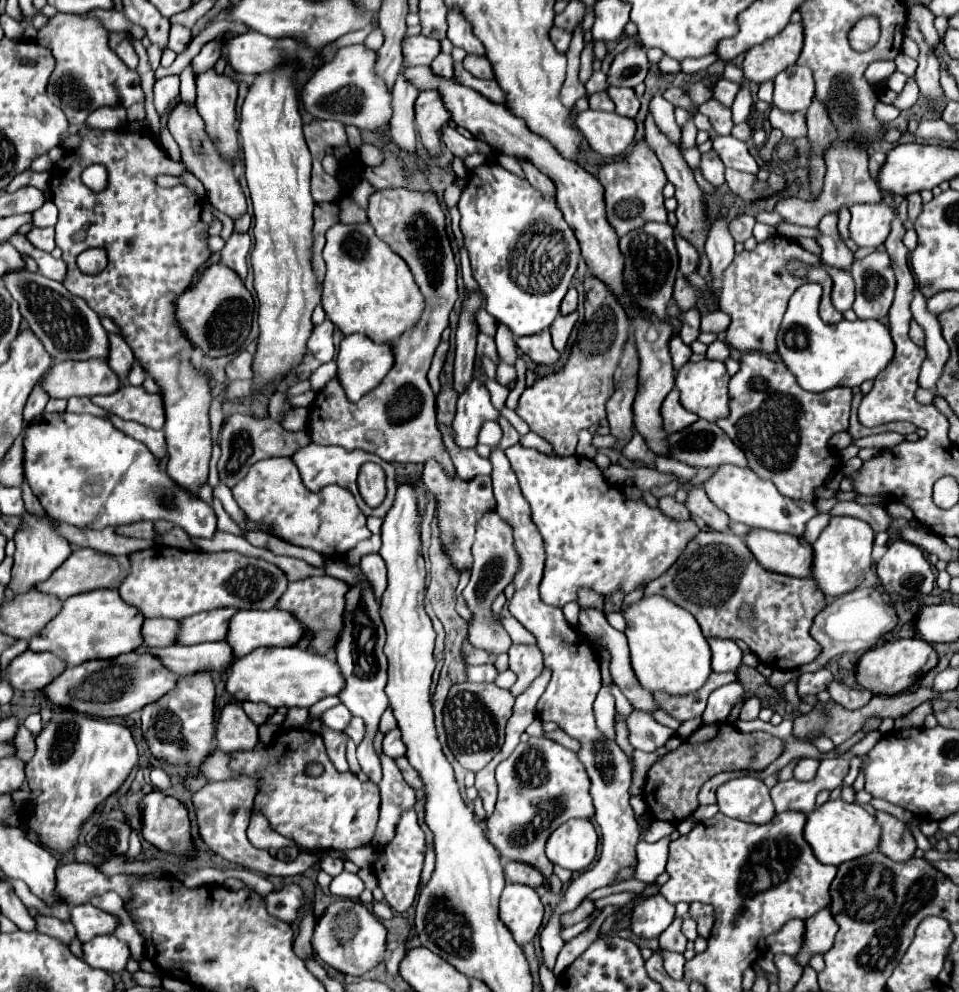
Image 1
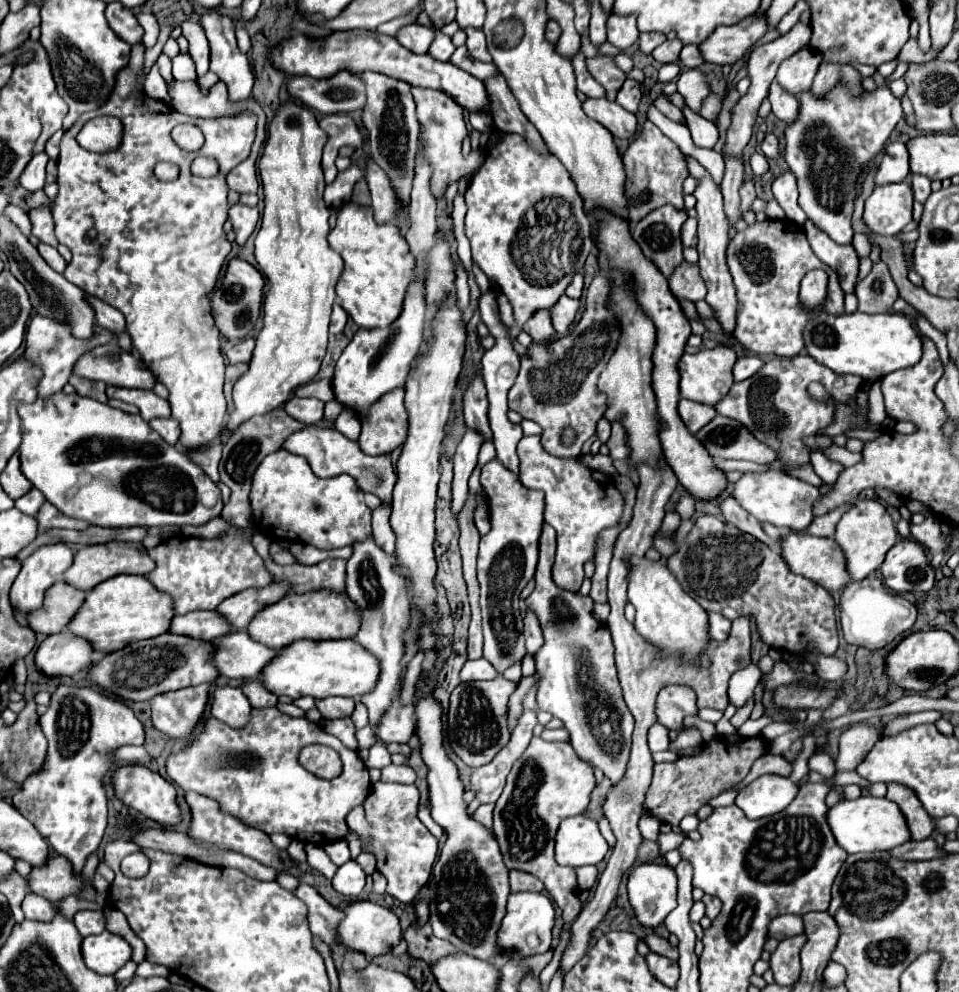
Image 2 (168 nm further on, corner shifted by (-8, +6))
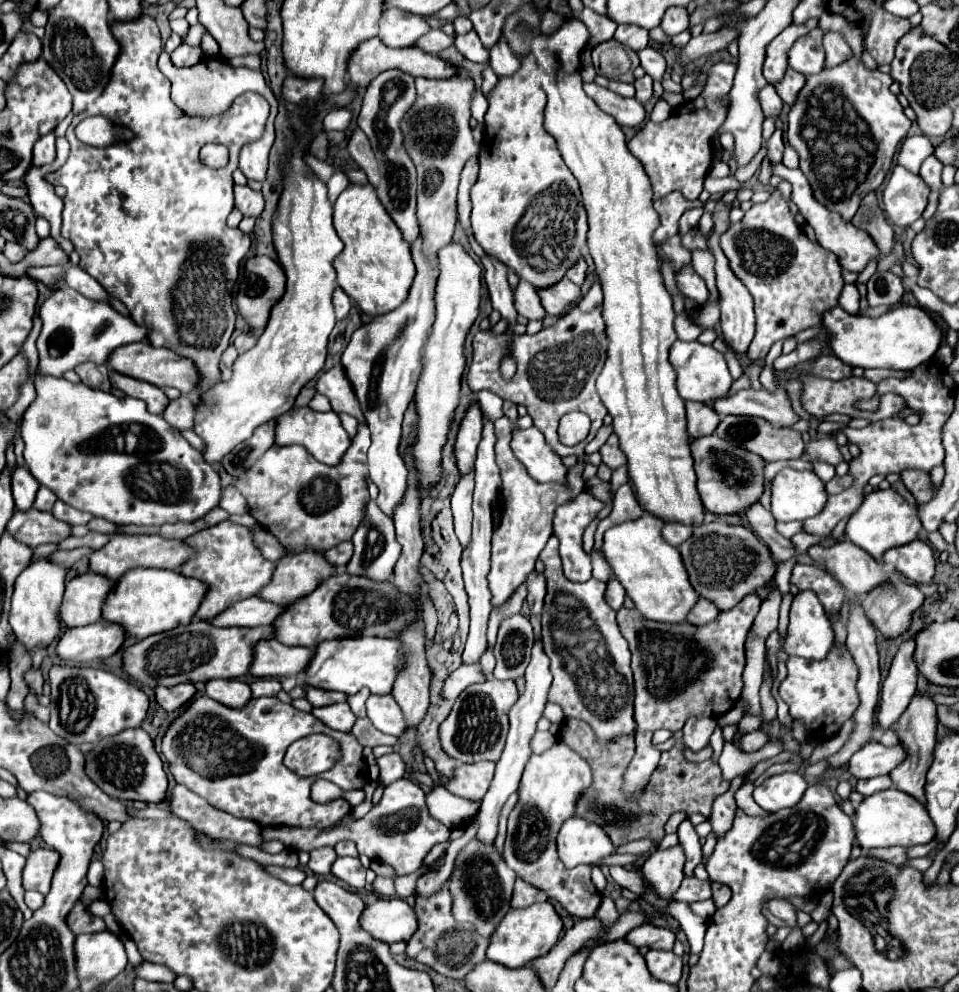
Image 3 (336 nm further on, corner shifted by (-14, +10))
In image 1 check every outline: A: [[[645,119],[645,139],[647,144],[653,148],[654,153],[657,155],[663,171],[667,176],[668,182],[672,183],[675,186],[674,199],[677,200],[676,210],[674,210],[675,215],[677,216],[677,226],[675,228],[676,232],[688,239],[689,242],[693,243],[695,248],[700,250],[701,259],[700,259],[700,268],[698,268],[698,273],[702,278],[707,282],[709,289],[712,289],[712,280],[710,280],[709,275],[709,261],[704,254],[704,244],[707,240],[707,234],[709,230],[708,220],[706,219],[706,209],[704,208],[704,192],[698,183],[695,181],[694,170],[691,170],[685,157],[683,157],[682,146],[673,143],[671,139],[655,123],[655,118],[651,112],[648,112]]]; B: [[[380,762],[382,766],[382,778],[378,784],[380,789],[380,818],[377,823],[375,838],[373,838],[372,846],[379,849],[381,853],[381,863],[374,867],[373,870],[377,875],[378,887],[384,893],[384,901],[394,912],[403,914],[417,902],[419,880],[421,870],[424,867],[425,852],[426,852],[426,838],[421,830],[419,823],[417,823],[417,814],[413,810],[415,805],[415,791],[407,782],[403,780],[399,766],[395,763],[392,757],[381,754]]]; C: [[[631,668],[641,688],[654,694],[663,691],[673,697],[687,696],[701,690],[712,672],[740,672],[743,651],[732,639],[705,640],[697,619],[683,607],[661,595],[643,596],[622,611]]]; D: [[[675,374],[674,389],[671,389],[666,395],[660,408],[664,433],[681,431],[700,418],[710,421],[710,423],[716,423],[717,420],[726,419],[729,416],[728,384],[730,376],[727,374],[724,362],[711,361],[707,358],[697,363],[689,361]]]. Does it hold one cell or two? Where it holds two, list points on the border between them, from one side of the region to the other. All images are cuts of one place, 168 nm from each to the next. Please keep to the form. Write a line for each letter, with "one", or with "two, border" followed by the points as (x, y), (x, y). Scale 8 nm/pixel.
A: one
B: two, border (412, 809), (410, 808), (400, 817), (396, 823), (393, 838), (379, 849)
C: two, border (708, 640), (711, 651), (710, 666), (712, 671)
D: two, border (674, 388), (679, 392), (680, 404), (699, 418)

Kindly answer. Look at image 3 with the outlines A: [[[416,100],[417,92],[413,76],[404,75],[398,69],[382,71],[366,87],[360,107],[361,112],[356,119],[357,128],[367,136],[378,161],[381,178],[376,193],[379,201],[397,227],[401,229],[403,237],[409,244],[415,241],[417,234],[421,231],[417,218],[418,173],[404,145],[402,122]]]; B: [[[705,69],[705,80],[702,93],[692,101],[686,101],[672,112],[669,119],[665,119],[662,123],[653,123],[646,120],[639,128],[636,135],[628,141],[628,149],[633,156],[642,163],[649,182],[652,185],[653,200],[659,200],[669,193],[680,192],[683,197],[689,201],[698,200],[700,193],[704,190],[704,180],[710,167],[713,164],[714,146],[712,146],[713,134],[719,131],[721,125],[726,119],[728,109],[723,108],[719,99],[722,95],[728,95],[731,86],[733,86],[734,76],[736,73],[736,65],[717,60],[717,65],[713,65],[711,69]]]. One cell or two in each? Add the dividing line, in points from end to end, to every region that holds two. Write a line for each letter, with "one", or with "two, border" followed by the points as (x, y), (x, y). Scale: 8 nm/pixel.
A: one
B: one

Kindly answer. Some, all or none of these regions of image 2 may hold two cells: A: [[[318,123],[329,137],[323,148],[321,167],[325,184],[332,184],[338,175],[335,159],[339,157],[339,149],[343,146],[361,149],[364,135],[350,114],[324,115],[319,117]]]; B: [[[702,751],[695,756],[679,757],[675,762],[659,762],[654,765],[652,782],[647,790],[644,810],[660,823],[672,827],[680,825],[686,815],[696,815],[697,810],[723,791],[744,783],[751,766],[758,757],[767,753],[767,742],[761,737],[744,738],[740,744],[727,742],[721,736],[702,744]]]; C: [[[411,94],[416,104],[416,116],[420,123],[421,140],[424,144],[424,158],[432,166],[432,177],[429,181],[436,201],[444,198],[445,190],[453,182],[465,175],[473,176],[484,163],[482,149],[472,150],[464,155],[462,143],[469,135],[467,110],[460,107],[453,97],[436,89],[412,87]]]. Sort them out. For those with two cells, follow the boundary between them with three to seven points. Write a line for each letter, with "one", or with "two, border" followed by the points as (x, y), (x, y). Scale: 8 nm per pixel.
A: one
B: one
C: one

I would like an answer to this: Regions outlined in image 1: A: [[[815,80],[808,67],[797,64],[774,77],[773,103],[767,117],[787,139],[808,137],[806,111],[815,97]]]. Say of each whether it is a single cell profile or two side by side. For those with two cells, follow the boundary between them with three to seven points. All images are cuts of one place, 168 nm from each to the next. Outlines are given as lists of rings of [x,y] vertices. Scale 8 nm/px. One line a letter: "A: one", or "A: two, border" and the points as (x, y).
A: two, border (772, 106), (777, 106), (785, 112), (805, 112)

